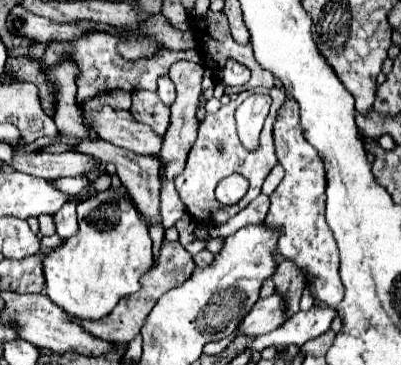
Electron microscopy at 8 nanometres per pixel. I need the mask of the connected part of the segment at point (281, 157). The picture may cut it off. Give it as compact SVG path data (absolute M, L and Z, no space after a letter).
M288 99L274 123L276 157L278 163L284 167L286 175L282 183L276 187L276 191L270 195L270 211L264 223L266 227L278 231L276 257L294 261L298 269L304 273L306 283L312 289L314 297L328 307L336 307L342 301L340 297L342 287L338 275L340 259L338 259L338 247L334 243L332 231L328 229L324 219L326 169L318 151L306 141L296 111L298 111L298 103L294 99Z

